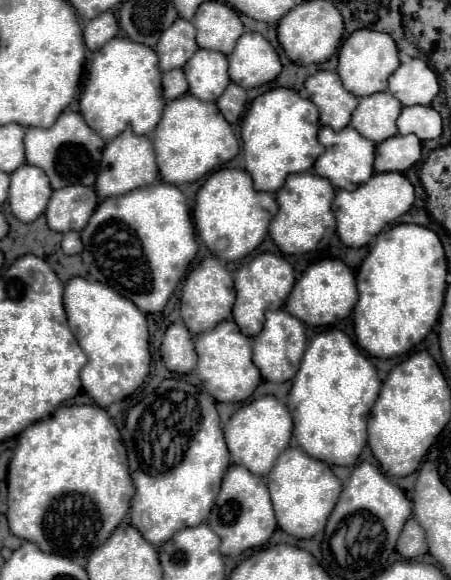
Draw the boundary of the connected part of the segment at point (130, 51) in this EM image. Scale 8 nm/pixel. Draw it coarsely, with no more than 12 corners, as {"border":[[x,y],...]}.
{"border":[[153,48],[97,52],[79,108],[103,140],[151,134],[163,106]]}

